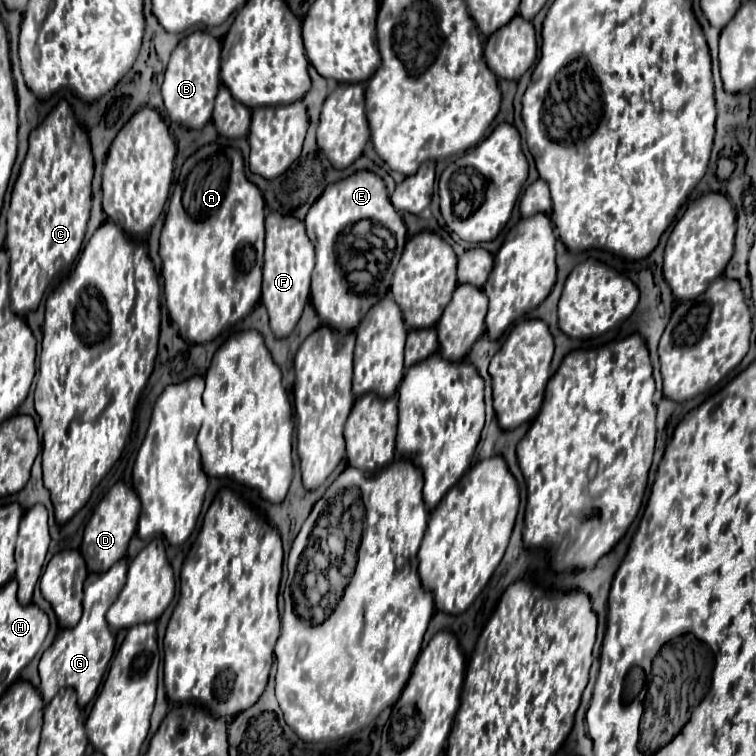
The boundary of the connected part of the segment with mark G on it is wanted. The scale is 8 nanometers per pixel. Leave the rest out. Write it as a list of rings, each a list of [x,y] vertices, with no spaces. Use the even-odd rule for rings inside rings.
[[[119,560],[111,566],[105,574],[89,574],[85,580],[85,596],[83,596],[83,616],[75,628],[61,630],[57,634],[57,640],[49,650],[45,650],[41,662],[39,662],[39,674],[41,674],[41,696],[47,702],[53,700],[53,696],[61,688],[75,688],[79,706],[85,708],[89,700],[97,694],[99,684],[103,682],[103,676],[107,672],[109,660],[114,656],[115,637],[109,630],[109,624],[105,622],[105,612],[113,604],[113,598],[121,592],[121,586],[125,584],[125,570],[127,560]]]

